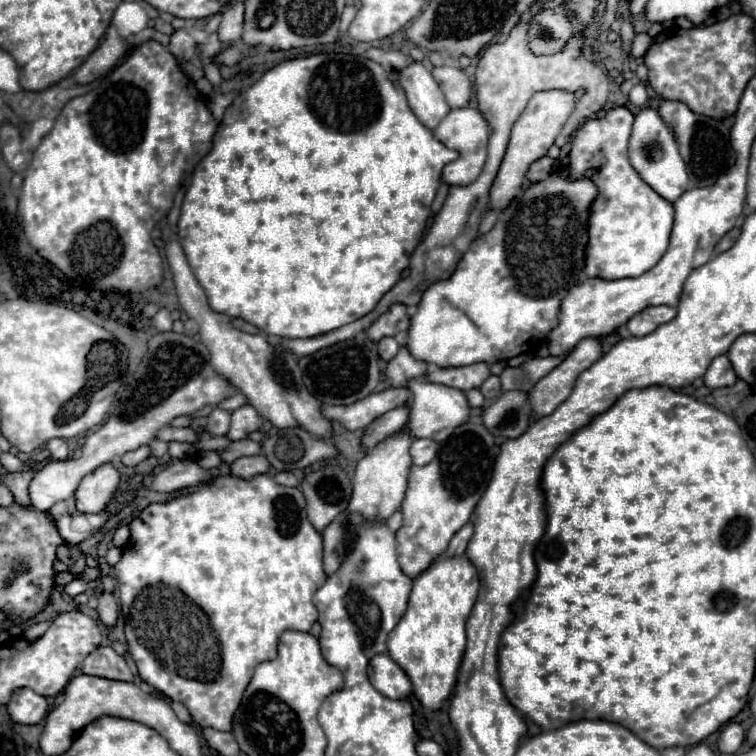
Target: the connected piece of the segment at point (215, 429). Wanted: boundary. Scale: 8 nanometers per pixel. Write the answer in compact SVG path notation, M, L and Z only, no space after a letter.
M215 407L211 411L211 415L207 417L207 427L205 429L209 429L213 435L225 435L227 429L229 429L229 417L231 417L229 411L223 411L223 409Z

